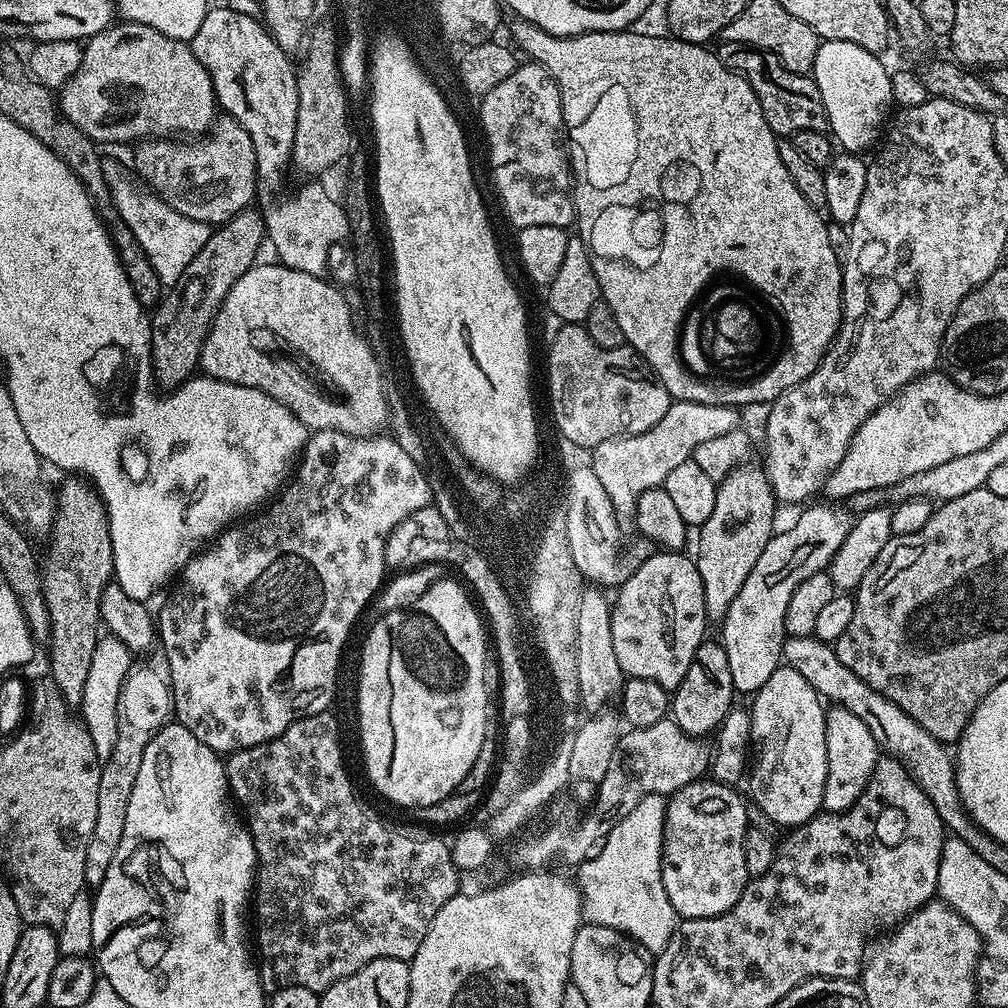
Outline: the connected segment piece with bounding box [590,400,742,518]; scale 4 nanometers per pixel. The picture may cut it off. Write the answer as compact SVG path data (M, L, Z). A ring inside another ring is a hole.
M678 400L666 410L666 414L662 414L662 422L650 426L650 430L633 436L610 438L591 449L590 466L594 470L594 474L598 476L598 482L602 482L602 490L606 490L606 498L610 498L617 517L635 517L638 498L642 498L642 494L646 494L646 490L661 487L666 474L670 474L676 467L682 466L682 462L692 459L694 450L698 450L700 443L706 442L709 438L718 438L719 435L726 434L729 430L741 427L742 421L740 421L739 415L741 416L741 413L730 406L702 406L698 402Z

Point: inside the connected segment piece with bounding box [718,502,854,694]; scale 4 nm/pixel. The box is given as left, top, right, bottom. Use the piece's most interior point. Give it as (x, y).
(752, 631)

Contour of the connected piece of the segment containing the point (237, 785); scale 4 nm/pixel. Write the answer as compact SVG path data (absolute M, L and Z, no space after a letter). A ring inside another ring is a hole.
M326 711L302 718L270 742L262 742L258 746L250 746L231 753L224 765L228 775L228 787L235 803L246 813L246 827L248 833L252 835L256 851L254 908L256 904L256 944L260 947L258 971L260 983L264 985L264 991L268 994L275 992L278 985L285 984L306 986L306 990L323 994L334 982L362 970L362 966L375 960L394 958L411 961L418 946L422 946L422 938L426 938L426 930L430 930L430 922L434 922L434 914L438 914L438 910L442 910L442 906L446 906L450 898L458 895L459 888L456 887L459 886L461 877L452 861L452 849L447 839L439 840L436 836L411 836L408 832L399 832L398 829L383 824L374 813L367 812L360 805L360 800L352 789L352 780L344 769L344 756L340 753L340 736L336 733L336 720L332 715L331 711Z

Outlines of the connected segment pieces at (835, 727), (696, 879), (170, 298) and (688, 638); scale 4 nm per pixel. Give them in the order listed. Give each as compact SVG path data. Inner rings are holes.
M832 706L824 713L826 722L826 790L822 805L825 812L844 812L866 790L876 768L878 745L874 742L874 734L870 734L870 726L858 718L858 714L850 714L850 710Z
M701 778L682 786L667 797L668 809L664 823L664 849L662 850L662 886L666 886L666 898L674 906L677 917L685 920L701 920L721 916L738 898L749 882L744 857L744 835L750 827L744 809L745 797L736 793L735 787L719 780Z
M245 210L238 213L235 218L219 225L213 231L212 237L206 242L206 246L202 246L202 250L198 250L198 254L192 259L190 266L186 266L182 278L178 278L178 282L167 289L166 295L151 313L152 370L157 385L165 384L165 389L176 390L187 385L184 383L195 372L198 372L202 346L210 334L210 326L214 322L226 294L230 294L234 282L238 282L238 278L242 278L242 274L246 274L246 270L250 270L253 264L257 263L259 256L256 255L260 252L260 243L262 245L265 243L264 216L252 211Z
M656 550L635 569L629 571L624 583L619 585L620 592L614 596L612 604L612 621L610 634L614 638L614 658L618 658L618 666L625 677L650 678L650 682L658 682L670 694L686 678L686 670L690 670L690 662L694 662L694 654L698 646L706 639L704 626L708 624L705 614L706 602L702 594L702 578L698 574L698 566L691 555L683 556L680 550Z

